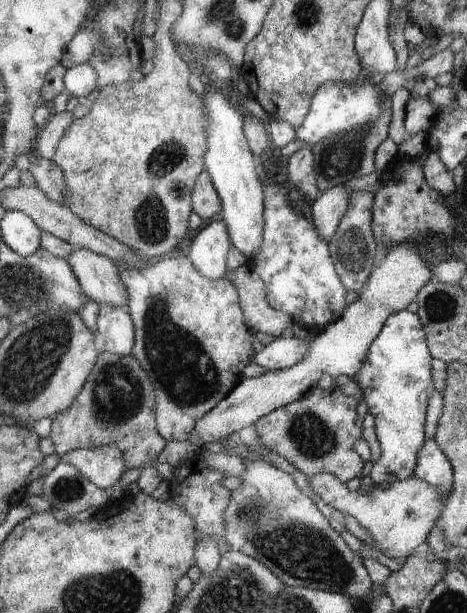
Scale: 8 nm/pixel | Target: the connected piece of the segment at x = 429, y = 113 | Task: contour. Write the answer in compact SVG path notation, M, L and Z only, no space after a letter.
M425 92L418 97L408 96L404 104L403 115L405 138L414 136L422 130L426 131L438 112L440 110L428 102Z

